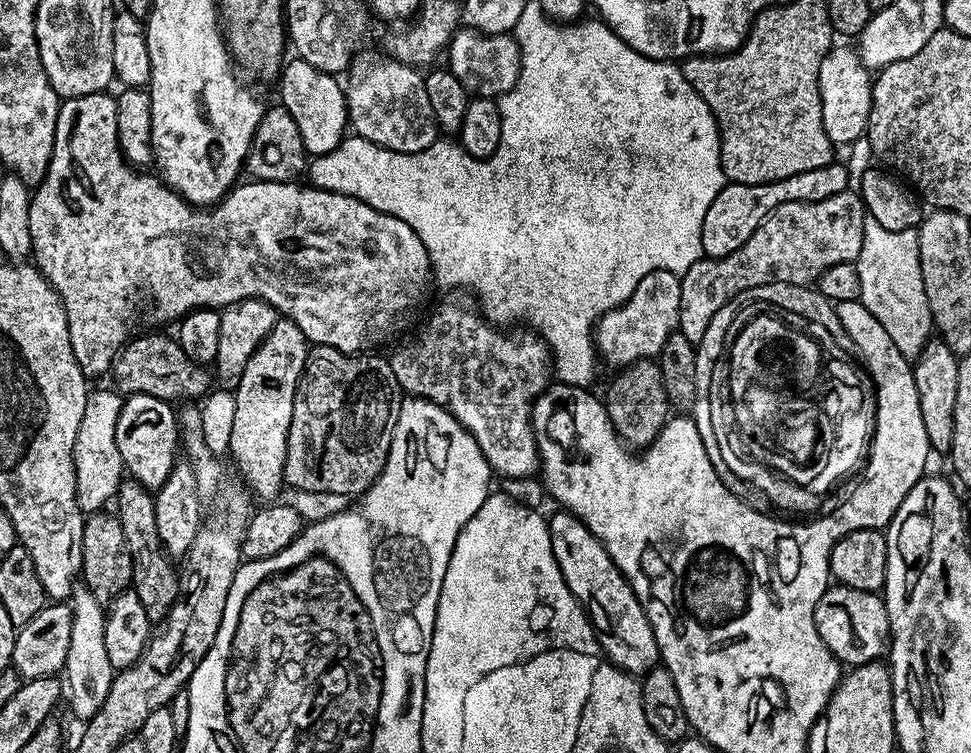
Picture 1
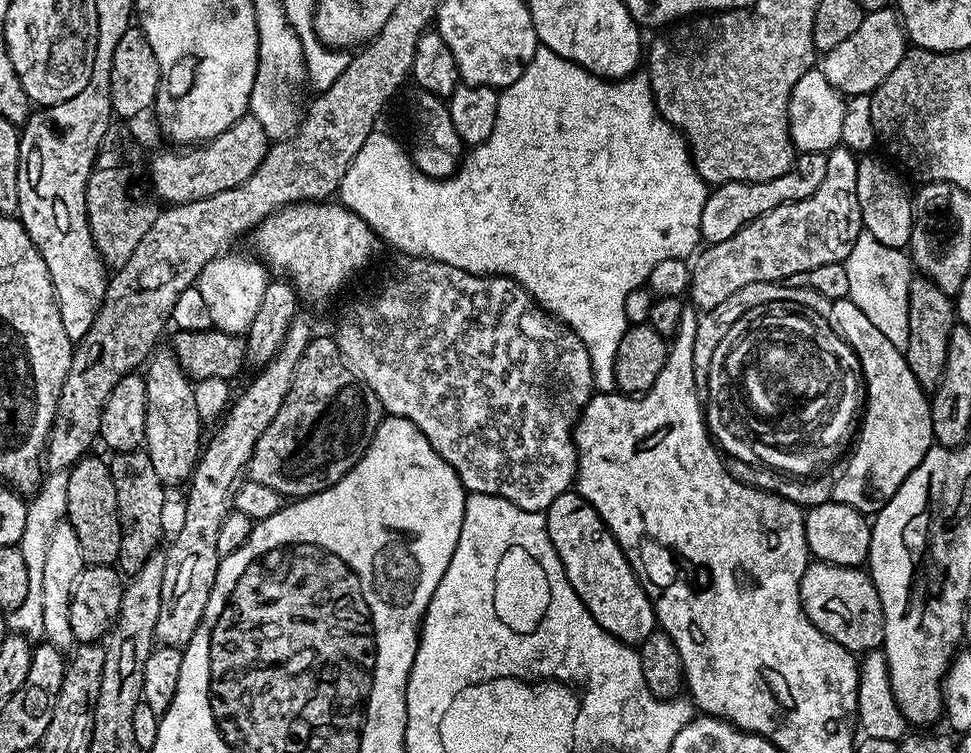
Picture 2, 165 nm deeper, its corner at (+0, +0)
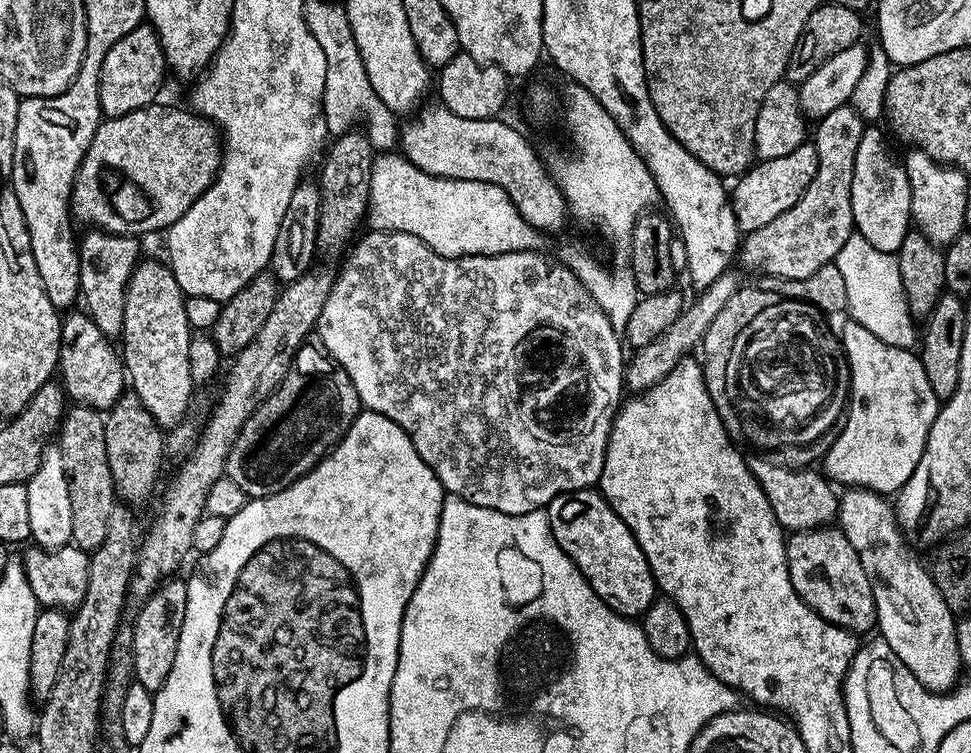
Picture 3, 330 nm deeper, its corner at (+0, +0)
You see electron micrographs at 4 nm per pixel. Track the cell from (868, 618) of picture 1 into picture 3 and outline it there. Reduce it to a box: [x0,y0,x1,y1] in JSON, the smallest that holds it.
[784,526,876,634]

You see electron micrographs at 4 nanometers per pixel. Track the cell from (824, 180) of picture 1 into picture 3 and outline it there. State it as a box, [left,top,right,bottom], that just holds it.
[730,142,818,234]

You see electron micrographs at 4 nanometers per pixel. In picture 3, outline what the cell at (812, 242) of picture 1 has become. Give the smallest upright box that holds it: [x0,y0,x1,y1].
[738,106,866,280]

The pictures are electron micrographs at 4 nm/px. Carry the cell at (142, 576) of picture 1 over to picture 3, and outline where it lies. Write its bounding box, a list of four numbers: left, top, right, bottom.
[104,388,166,505]

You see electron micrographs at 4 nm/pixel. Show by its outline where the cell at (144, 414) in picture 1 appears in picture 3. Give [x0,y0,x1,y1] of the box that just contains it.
[58,310,126,410]

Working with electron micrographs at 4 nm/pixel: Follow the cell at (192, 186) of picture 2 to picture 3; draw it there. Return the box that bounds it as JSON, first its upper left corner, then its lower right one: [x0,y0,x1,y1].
[70,102,222,237]

